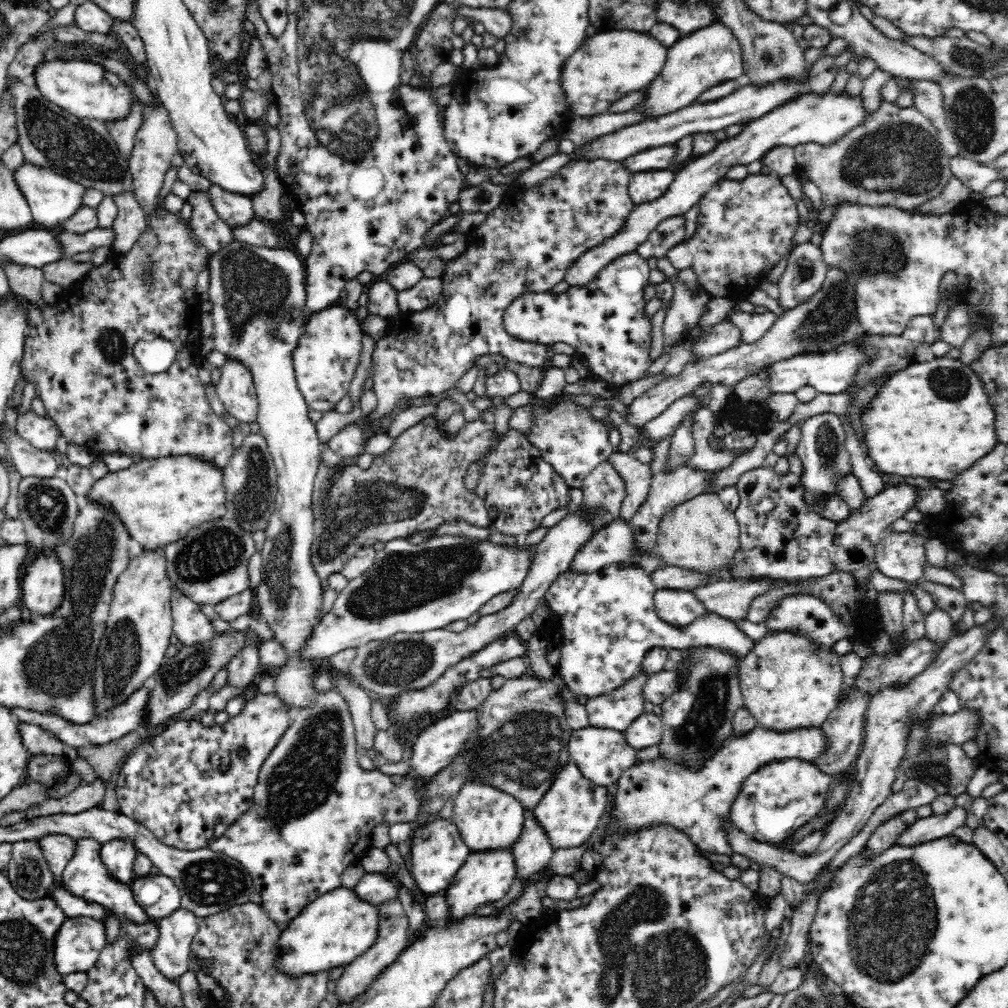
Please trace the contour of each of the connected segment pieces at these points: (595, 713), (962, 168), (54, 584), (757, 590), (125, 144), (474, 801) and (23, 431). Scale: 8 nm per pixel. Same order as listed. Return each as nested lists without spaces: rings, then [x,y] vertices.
[[[642,672],[610,693],[588,698],[585,703],[590,727],[611,728],[625,732],[626,728],[644,713],[645,698],[642,686],[648,675]]]
[[[958,155],[950,159],[950,166],[955,174],[972,191],[983,191],[992,181],[1002,180],[1001,172],[990,164],[967,159]]]
[[[40,552],[26,568],[21,606],[27,606],[33,615],[52,616],[63,601],[65,580],[57,555]]]
[[[722,580],[700,584],[690,591],[696,599],[702,601],[706,610],[738,622],[747,619],[748,609],[756,596],[790,583],[770,580]]]
[[[136,100],[127,119],[105,123],[111,137],[117,142],[121,153],[128,159],[130,158],[134,142],[136,142],[136,132],[142,126],[142,110],[144,110],[144,105]]]
[[[472,781],[464,784],[453,799],[450,819],[458,827],[459,835],[470,852],[505,851],[521,837],[526,809],[512,795],[482,781]]]
[[[29,409],[18,414],[16,428],[19,436],[33,448],[51,453],[56,449],[60,431],[48,414],[37,415]]]

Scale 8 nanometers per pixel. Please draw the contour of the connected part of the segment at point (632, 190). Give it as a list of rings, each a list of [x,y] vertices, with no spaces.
[[[676,169],[632,173],[629,180],[629,193],[636,206],[652,202],[668,190],[674,180]]]

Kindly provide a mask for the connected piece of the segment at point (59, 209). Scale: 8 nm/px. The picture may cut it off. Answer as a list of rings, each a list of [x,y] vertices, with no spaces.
[[[28,162],[20,166],[14,173],[16,182],[26,197],[34,220],[39,224],[39,227],[56,230],[83,206],[86,188],[71,178]]]

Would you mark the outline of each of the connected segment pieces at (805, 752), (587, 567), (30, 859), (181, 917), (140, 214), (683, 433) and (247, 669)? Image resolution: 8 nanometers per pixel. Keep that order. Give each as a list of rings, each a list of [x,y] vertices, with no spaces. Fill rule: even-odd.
[[[758,725],[741,737],[733,734],[721,746],[721,751],[716,751],[699,771],[688,771],[686,767],[660,756],[642,764],[634,763],[616,782],[611,820],[615,818],[617,824],[625,824],[625,828],[665,822],[683,830],[701,850],[730,856],[734,852],[724,833],[724,820],[729,820],[730,804],[738,794],[740,782],[770,760],[798,758],[812,763],[822,752],[824,744],[826,741],[820,727],[778,733]]]
[[[624,519],[613,520],[605,529],[580,544],[574,552],[569,571],[573,574],[592,574],[612,564],[634,560],[634,539],[630,524]]]
[[[28,840],[28,846],[12,845],[12,854],[8,866],[4,869],[14,890],[26,897],[26,900],[48,896],[54,876],[38,841]]]
[[[180,908],[171,916],[158,921],[158,941],[149,952],[157,970],[169,982],[178,980],[188,972],[192,956],[192,944],[202,918]]]
[[[122,193],[113,196],[112,199],[118,207],[118,214],[113,222],[110,222],[112,230],[114,230],[114,240],[110,244],[110,250],[112,253],[123,254],[135,245],[144,232],[152,232],[150,231],[150,215],[139,205],[132,193]]]
[[[694,394],[694,399],[698,403],[698,408],[692,410],[672,433],[672,440],[669,449],[669,455],[664,467],[664,472],[669,473],[686,465],[686,462],[693,456],[695,450],[695,441],[693,436],[693,416],[700,407],[706,407],[708,396]]]
[[[252,639],[245,643],[246,646],[229,662],[226,685],[230,687],[250,684],[263,669],[258,647],[260,641]]]

